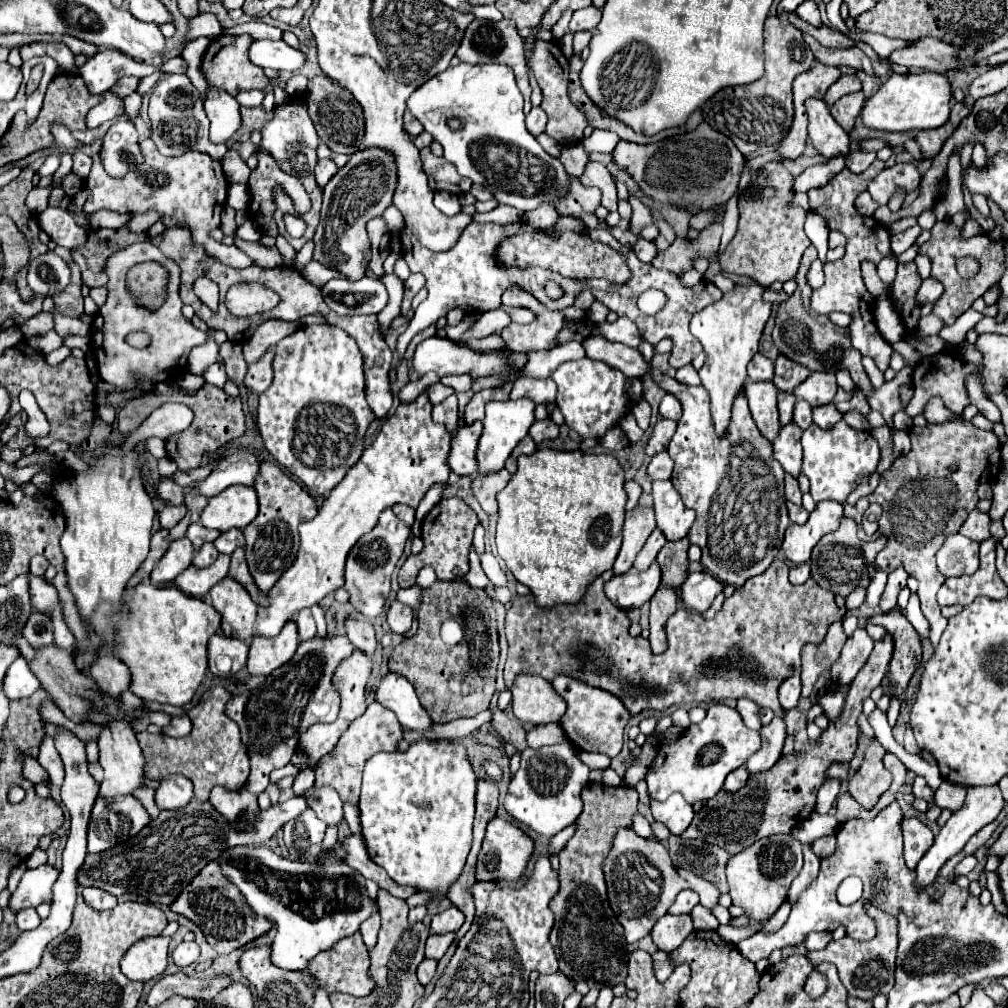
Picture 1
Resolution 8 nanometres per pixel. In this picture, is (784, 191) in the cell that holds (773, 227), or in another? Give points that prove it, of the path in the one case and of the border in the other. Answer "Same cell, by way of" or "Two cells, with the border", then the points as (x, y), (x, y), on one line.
Same cell, by way of (779, 209)

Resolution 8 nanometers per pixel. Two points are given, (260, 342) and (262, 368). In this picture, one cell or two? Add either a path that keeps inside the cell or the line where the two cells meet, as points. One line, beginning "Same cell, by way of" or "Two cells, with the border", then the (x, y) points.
Two cells, with the border (248, 364), (253, 364), (259, 361), (259, 359), (261, 359), (261, 357), (270, 348), (276, 348)

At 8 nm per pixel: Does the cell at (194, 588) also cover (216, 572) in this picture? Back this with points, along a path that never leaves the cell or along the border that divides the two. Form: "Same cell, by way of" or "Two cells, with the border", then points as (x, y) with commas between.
Same cell, by way of (204, 579)

